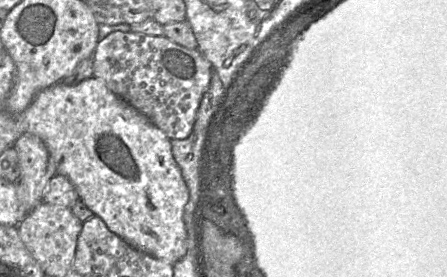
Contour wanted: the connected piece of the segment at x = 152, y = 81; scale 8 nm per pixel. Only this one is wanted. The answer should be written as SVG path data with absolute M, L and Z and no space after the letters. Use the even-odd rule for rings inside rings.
M114 31L98 42L92 58L94 77L103 80L112 92L144 114L169 139L184 139L190 135L212 74L211 63L198 49L187 49L165 36Z

